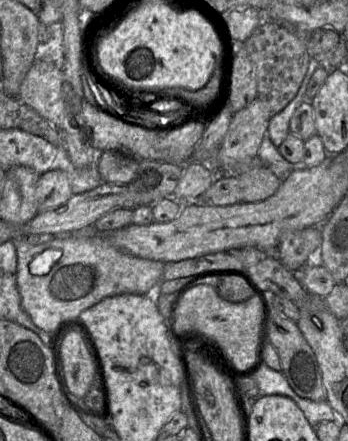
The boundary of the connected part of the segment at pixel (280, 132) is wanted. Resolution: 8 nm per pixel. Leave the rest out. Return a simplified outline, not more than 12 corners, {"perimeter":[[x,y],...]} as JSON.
{"perimeter":[[310,57],[296,97],[271,117],[267,135],[276,148],[290,133],[289,123],[306,98],[307,86],[320,63]]}

